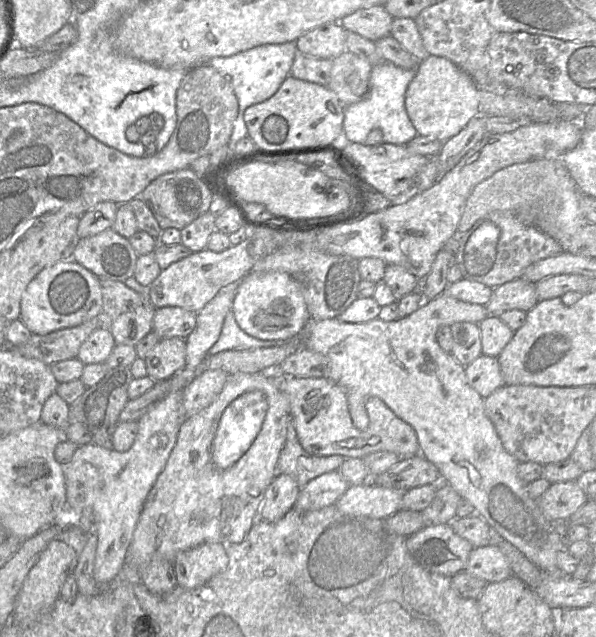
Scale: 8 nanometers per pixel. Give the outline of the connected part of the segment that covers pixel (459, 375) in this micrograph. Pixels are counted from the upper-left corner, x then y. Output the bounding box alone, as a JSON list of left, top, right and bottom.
[302,293,566,573]

